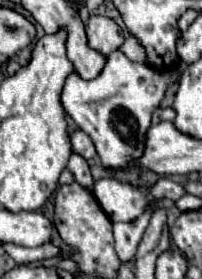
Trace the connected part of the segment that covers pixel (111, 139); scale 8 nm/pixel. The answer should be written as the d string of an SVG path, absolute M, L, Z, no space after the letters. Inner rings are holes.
M114 50L108 54L108 62L98 78L86 82L78 74L68 76L62 90L62 104L66 108L66 114L80 126L80 130L92 138L100 162L106 170L130 172L136 166L144 154L144 142L146 132L152 124L152 112L162 102L168 86L178 82L184 68L186 64L180 62L178 68L168 76L166 72L136 64L128 60L120 50Z

